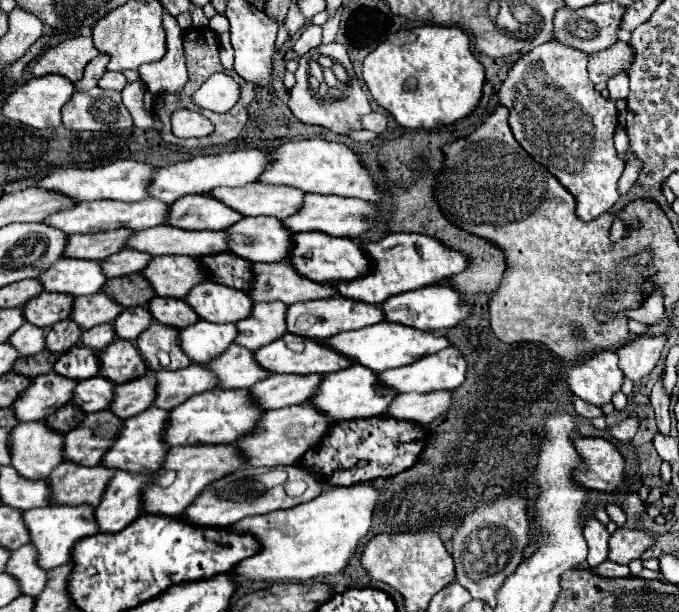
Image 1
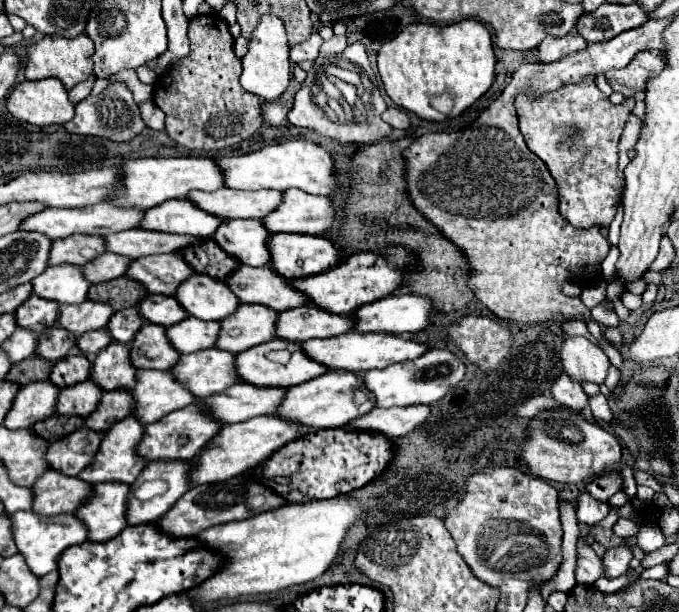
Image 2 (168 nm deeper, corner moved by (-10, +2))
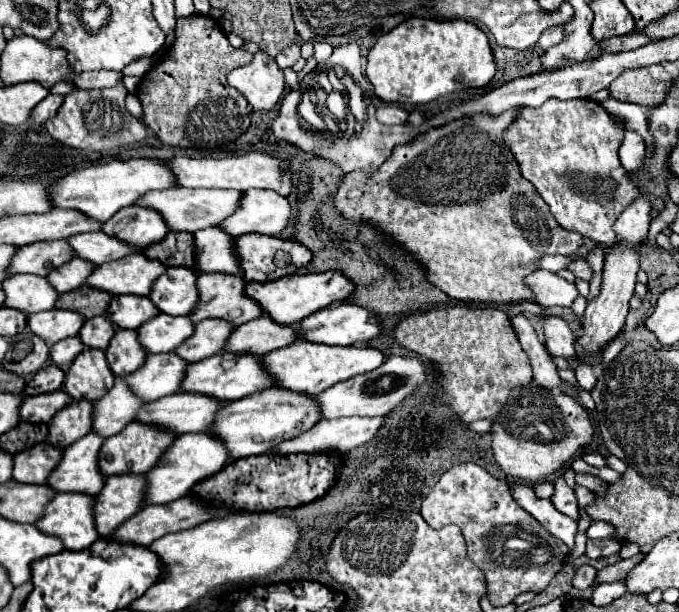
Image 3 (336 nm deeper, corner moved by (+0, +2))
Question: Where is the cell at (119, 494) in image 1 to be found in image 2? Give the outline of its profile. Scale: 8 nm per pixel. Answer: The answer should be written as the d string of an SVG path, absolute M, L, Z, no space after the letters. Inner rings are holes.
M102 482L92 486L92 496L76 510L78 518L88 526L92 542L104 542L114 538L128 526L126 510L130 484Z

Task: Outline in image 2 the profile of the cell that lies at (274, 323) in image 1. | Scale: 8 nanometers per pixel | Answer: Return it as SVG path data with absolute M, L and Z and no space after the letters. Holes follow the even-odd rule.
M242 304L230 318L222 320L222 334L218 336L216 348L222 350L230 350L234 354L244 352L248 348L254 348L258 344L270 342L276 338L276 320L278 320L278 312L262 306L262 304Z

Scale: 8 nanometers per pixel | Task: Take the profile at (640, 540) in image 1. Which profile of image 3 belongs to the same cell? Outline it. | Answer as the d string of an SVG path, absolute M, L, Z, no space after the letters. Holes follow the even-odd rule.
M580 566L576 570L576 576L572 580L572 586L584 590L584 588L588 588L594 582L594 576L596 576L596 568L592 568L592 566Z

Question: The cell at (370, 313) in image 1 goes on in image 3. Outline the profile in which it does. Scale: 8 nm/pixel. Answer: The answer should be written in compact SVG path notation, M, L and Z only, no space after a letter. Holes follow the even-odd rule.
M260 316L232 330L226 340L224 352L230 354L252 354L266 356L272 350L284 348L296 340L296 330L292 326L280 326L270 322L268 316Z

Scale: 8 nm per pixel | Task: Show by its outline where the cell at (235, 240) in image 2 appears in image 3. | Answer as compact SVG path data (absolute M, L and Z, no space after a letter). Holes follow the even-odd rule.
M216 226L194 232L194 262L194 274L240 274L236 254L232 254L232 238L228 238L228 234Z

